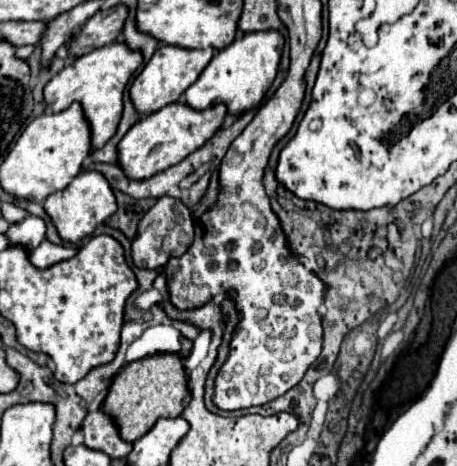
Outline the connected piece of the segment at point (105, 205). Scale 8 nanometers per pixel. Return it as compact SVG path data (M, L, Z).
M82 171L70 181L66 189L52 193L44 201L44 209L52 219L60 239L66 243L78 243L80 239L92 235L96 225L104 223L116 211L116 199L104 175L100 175L98 171Z

